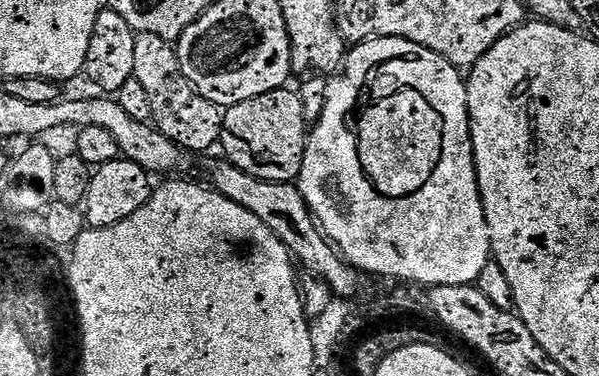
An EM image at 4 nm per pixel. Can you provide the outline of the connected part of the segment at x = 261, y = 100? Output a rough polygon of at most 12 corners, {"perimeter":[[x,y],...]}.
{"perimeter":[[283,88],[229,106],[221,149],[241,171],[294,182],[308,128]]}

